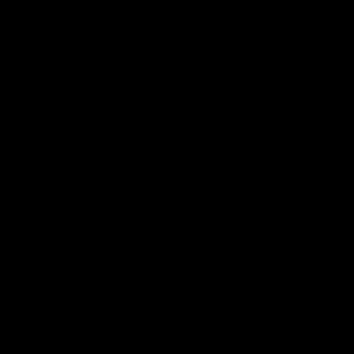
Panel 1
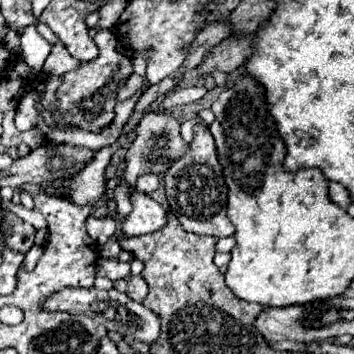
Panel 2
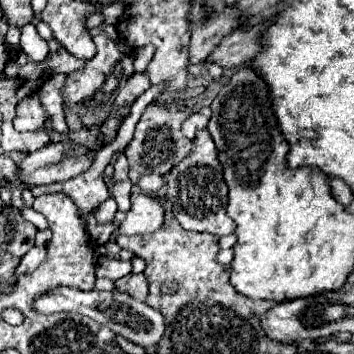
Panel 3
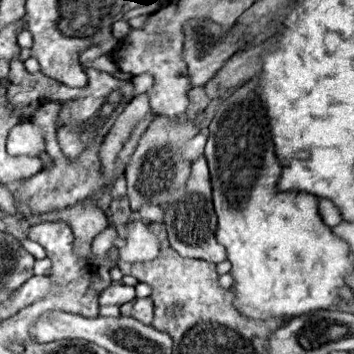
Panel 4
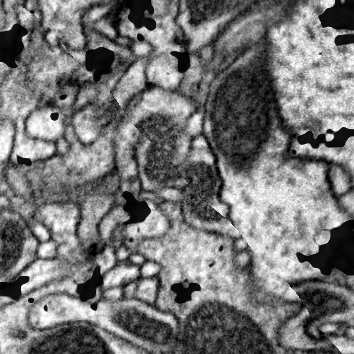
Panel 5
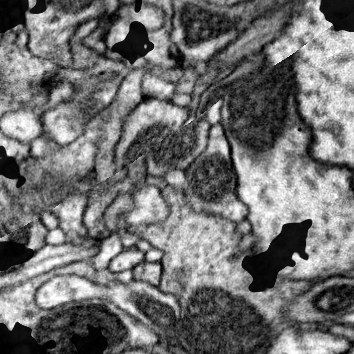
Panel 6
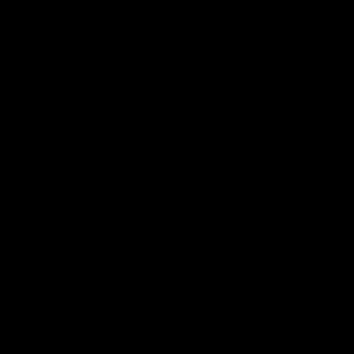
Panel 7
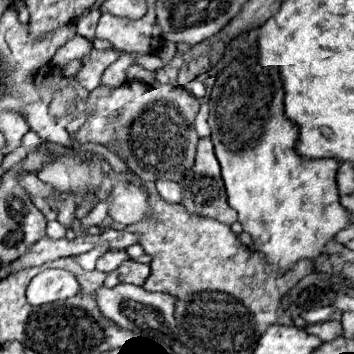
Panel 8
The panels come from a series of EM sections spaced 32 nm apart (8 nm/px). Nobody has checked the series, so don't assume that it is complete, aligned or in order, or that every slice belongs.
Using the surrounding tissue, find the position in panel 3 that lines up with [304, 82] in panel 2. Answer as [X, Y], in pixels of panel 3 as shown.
[303, 79]

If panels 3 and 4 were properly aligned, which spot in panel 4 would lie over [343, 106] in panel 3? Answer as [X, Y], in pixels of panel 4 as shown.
[333, 126]

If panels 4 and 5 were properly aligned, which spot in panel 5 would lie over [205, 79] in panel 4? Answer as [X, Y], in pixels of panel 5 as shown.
[200, 46]

